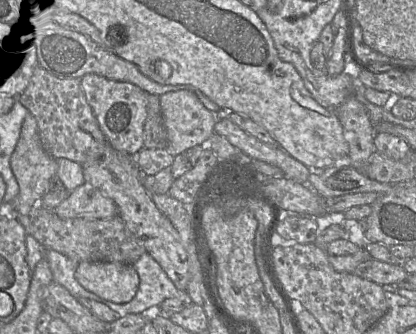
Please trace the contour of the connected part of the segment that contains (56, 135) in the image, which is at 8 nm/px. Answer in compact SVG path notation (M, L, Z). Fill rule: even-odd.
M35 69L17 101L36 119L41 145L53 158L84 164L101 159L107 152L108 141L86 101L80 79L59 79Z

